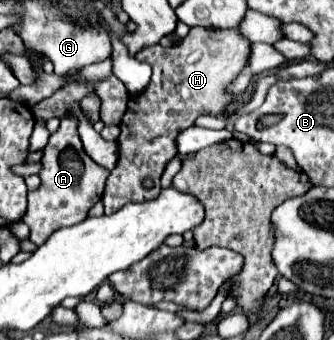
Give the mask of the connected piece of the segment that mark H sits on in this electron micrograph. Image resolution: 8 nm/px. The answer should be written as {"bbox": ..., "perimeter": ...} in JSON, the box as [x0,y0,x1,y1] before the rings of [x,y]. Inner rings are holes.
{"bbox":[103,27,249,215],"perimeter":[[[195,27],[177,47],[143,47],[135,57],[147,61],[153,67],[149,87],[129,97],[127,113],[121,119],[119,147],[121,157],[117,167],[107,177],[103,205],[105,213],[111,215],[119,207],[133,201],[155,199],[161,191],[159,177],[169,159],[175,157],[175,137],[179,131],[193,125],[197,115],[221,115],[225,105],[231,101],[227,85],[241,73],[249,57],[249,41],[245,41],[237,29],[203,29]],[[151,177],[155,187],[145,189],[143,179]]]}

